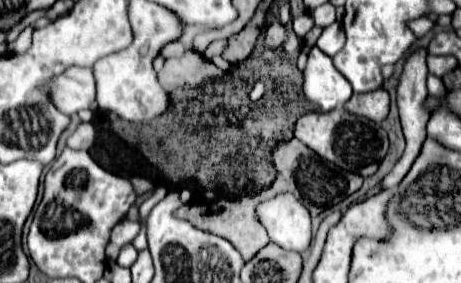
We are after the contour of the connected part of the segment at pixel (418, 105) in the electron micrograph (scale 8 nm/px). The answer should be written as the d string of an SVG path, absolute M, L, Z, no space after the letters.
M416 50L404 68L404 74L400 78L398 84L398 110L400 110L400 122L402 122L402 130L404 130L404 138L406 138L406 150L402 154L402 158L396 162L394 170L382 180L384 188L396 188L398 182L402 182L402 178L408 174L410 166L414 164L422 142L426 140L426 122L430 120L430 110L426 106L428 100L428 92L426 92L426 76L428 76L428 68L426 68L426 50Z

